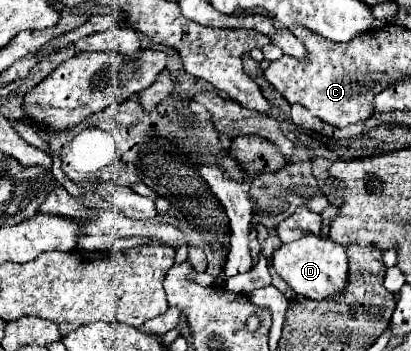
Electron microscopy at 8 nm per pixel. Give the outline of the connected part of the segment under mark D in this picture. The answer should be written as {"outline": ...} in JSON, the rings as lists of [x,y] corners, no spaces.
{"outline":[[[303,235],[291,243],[281,243],[273,251],[271,265],[279,277],[295,291],[307,299],[327,299],[343,291],[347,281],[347,253],[345,247],[317,235]]]}

